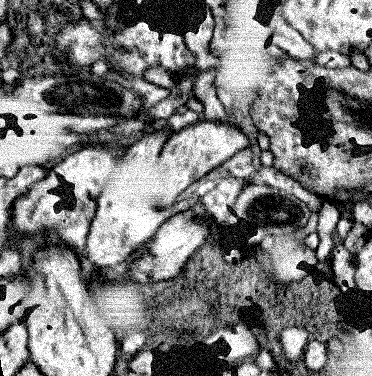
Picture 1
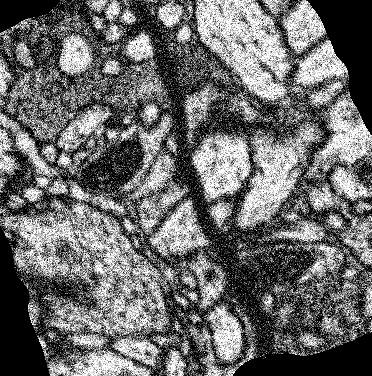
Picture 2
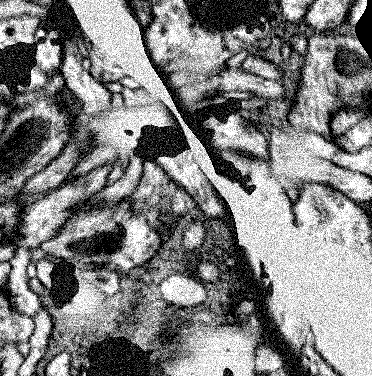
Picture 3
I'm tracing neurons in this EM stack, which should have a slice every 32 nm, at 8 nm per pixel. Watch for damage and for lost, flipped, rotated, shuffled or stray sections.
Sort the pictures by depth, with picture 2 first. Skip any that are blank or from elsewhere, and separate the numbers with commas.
2, 1, 3

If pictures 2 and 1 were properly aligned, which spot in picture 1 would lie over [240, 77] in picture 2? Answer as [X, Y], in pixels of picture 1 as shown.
[77, 294]

